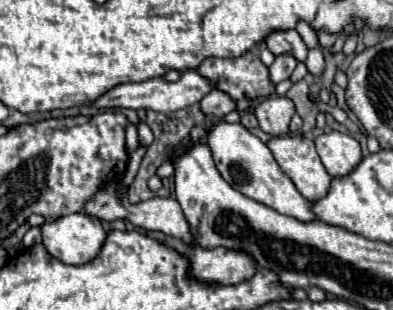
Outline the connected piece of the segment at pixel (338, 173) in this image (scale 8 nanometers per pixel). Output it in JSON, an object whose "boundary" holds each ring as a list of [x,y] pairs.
{"boundary":[[[328,132],[316,138],[316,150],[332,178],[348,176],[362,160],[360,144],[342,132]]]}

